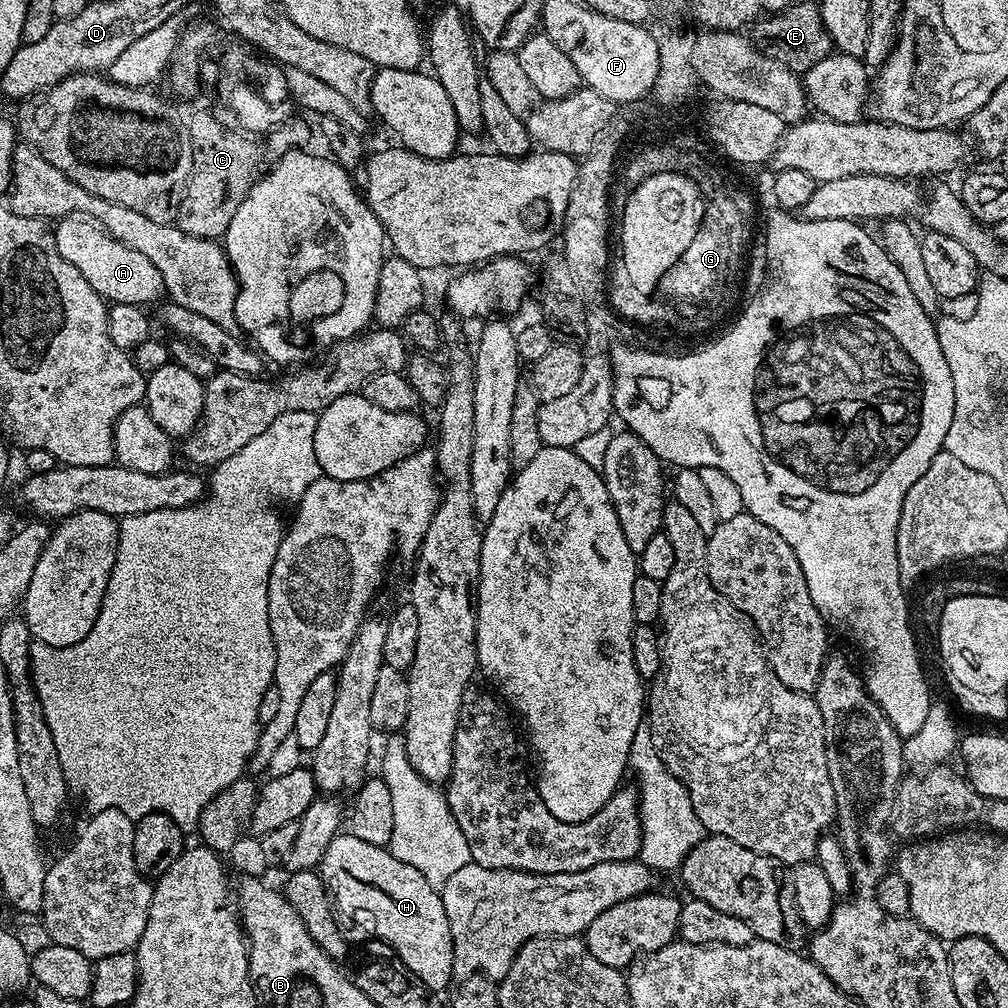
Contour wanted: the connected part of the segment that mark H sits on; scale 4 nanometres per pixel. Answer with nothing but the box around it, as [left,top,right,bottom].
[318,834,453,990]

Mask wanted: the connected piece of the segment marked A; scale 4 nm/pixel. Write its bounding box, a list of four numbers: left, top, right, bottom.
[54,216,165,306]

